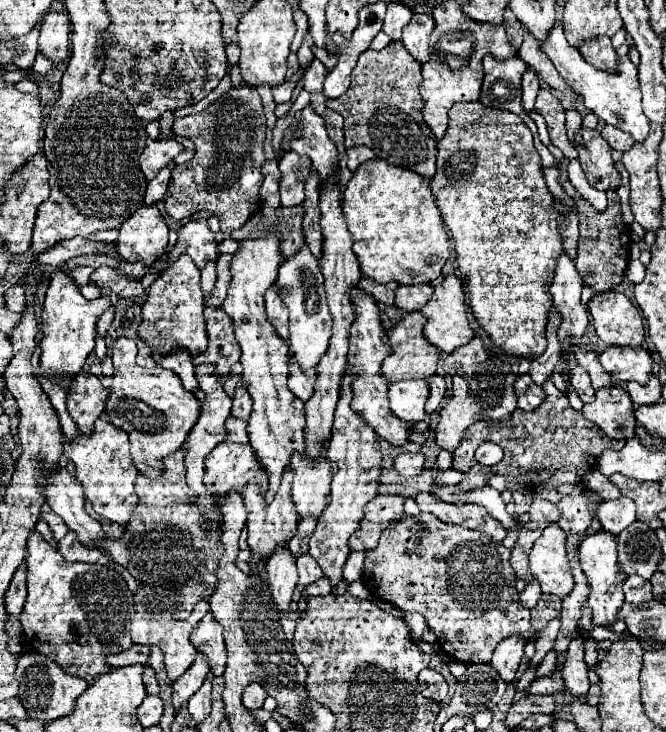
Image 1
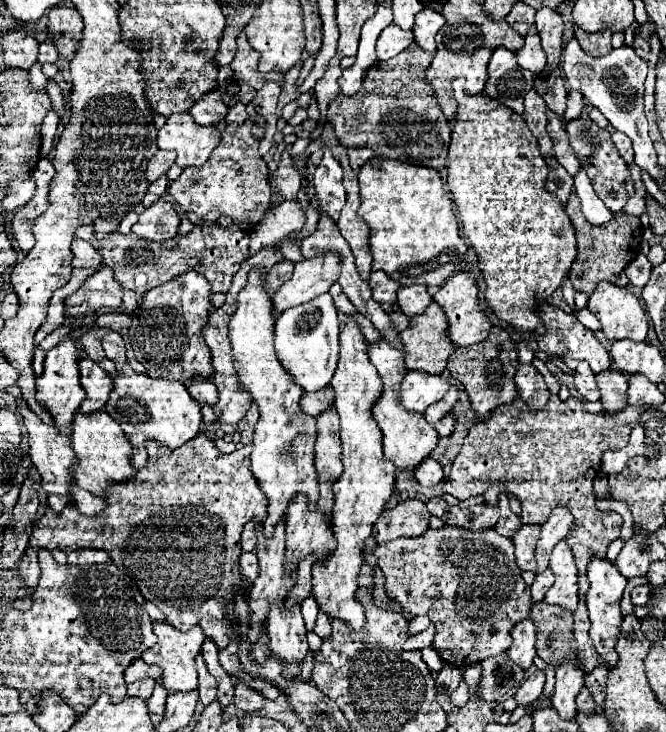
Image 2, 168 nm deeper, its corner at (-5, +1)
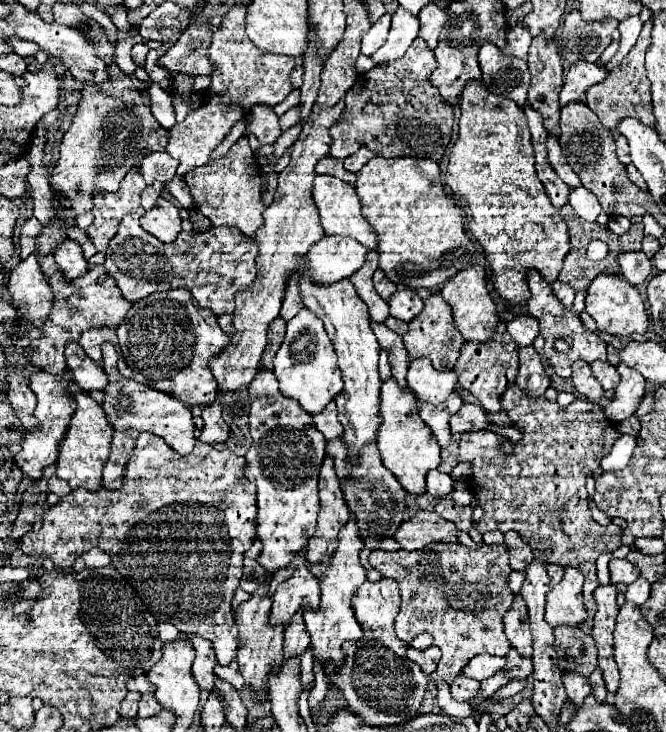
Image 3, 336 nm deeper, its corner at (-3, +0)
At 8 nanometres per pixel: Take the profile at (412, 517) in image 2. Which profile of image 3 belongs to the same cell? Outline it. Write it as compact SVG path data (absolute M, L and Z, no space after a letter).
M419 510L411 520L405 520L397 528L393 540L403 550L421 550L435 540L457 542L457 528L453 526L453 522L447 522L437 512Z

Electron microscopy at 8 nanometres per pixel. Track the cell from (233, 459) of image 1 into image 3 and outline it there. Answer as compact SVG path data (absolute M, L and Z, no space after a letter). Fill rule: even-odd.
M141 432L119 490L91 492L81 488L69 492L45 510L41 530L27 532L21 538L21 550L35 560L33 566L39 566L43 558L51 558L61 568L71 568L73 560L91 548L105 550L113 558L117 572L137 590L157 620L171 622L181 634L201 634L211 640L219 664L229 664L239 646L231 598L239 588L245 552L257 536L255 490L243 476L243 468L245 458L235 456L231 450L215 450L199 440L191 454L181 456L163 438ZM207 540L213 540L215 548L205 548L203 542Z

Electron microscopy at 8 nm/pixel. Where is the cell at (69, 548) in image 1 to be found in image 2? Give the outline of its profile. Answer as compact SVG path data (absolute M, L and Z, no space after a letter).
M79 549L79 551L71 551L67 555L69 563L73 565L85 565L85 563L107 563L109 557L105 551L99 549Z

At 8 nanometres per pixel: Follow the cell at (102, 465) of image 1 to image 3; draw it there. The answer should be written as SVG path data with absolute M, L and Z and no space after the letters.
M77 392L75 402L77 402L77 410L71 418L67 436L65 436L61 450L59 450L57 476L67 480L71 488L81 486L81 488L87 488L87 490L99 490L99 488L103 488L101 486L101 474L103 474L103 466L105 466L107 456L109 456L113 426L109 426L103 408L91 396Z

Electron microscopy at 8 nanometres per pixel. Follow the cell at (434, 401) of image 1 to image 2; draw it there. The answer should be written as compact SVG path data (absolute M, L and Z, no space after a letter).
M451 387L449 391L447 391L447 395L441 399L441 401L437 401L437 403L433 403L431 407L427 407L425 409L425 419L427 419L427 423L431 423L431 425L435 425L439 419L443 419L453 407L455 407L455 403L457 403L457 399L459 399L459 393L457 393L457 387Z

